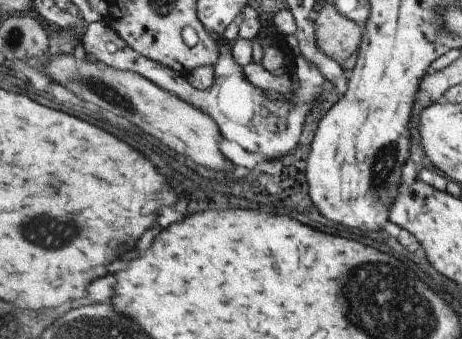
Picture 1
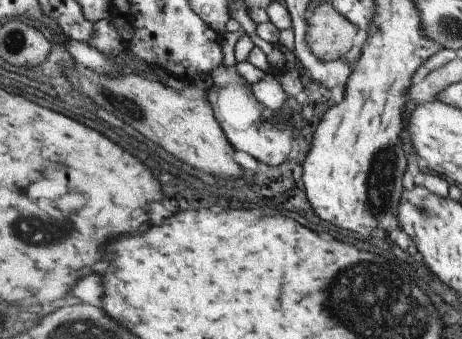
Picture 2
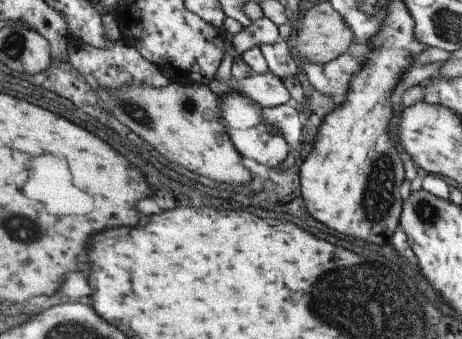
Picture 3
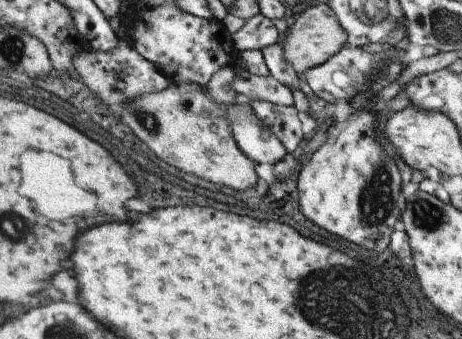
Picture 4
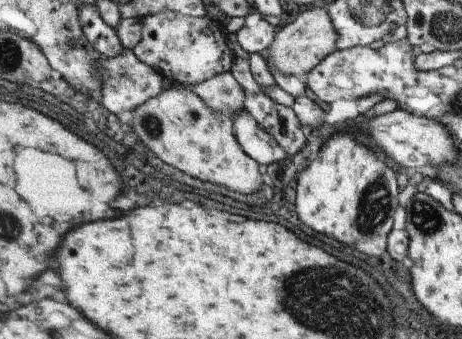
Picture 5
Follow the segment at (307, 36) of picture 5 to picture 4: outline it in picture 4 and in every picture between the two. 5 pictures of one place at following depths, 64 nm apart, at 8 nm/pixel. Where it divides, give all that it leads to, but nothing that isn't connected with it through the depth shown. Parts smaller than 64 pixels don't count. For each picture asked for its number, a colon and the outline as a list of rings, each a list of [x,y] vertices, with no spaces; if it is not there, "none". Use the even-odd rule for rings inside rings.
4: [[[319,4],[319,6],[309,6],[307,10],[303,10],[299,14],[295,24],[291,28],[287,28],[287,32],[281,36],[281,44],[285,48],[285,62],[289,62],[289,66],[293,66],[293,70],[299,76],[305,70],[321,66],[331,56],[335,56],[347,44],[347,34],[341,28],[341,24],[339,24],[335,12],[329,8],[329,4]]]

